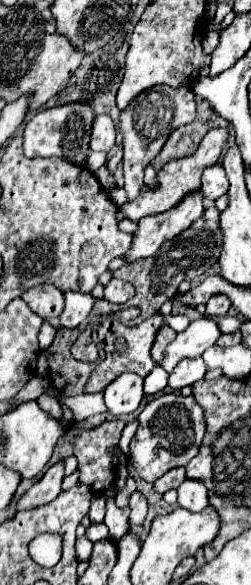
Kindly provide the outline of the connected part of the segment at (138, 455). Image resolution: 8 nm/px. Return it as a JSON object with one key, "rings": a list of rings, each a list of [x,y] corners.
{"rings":[[[176,392],[150,400],[140,412],[138,422],[138,430],[130,442],[130,462],[146,482],[156,482],[170,468],[186,466],[198,454],[206,428],[204,412],[196,404],[194,396],[182,396]]]}

